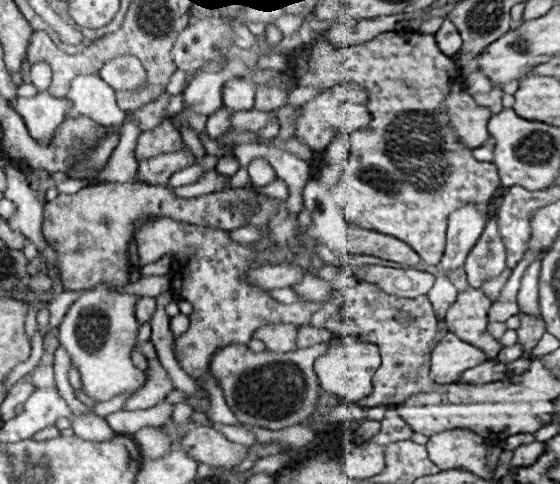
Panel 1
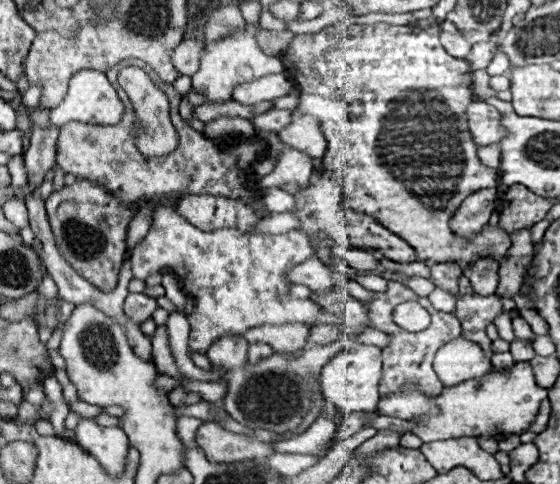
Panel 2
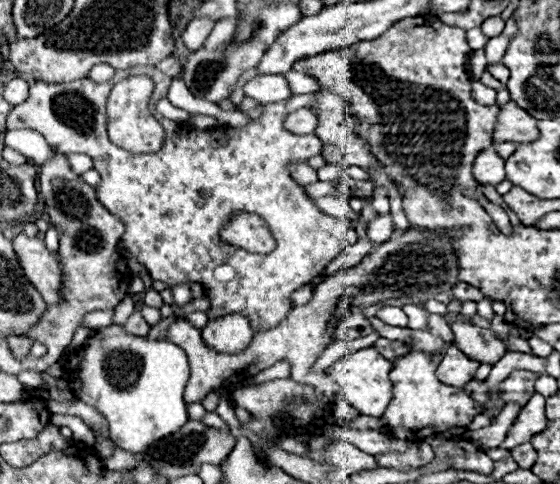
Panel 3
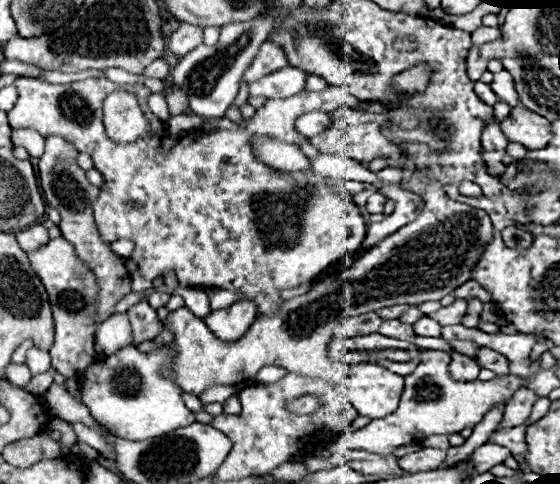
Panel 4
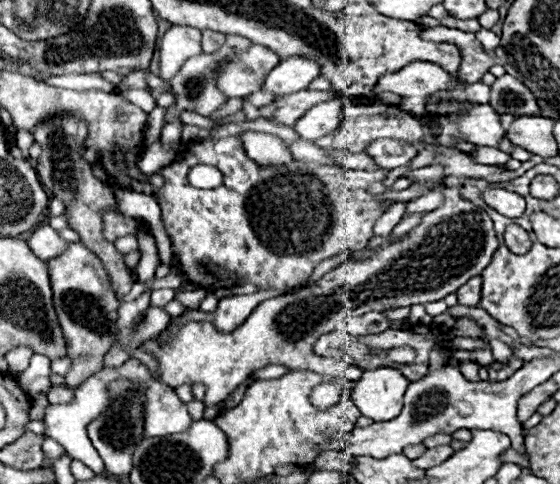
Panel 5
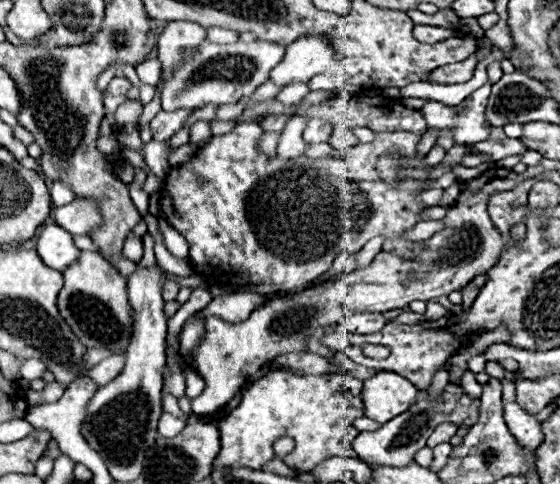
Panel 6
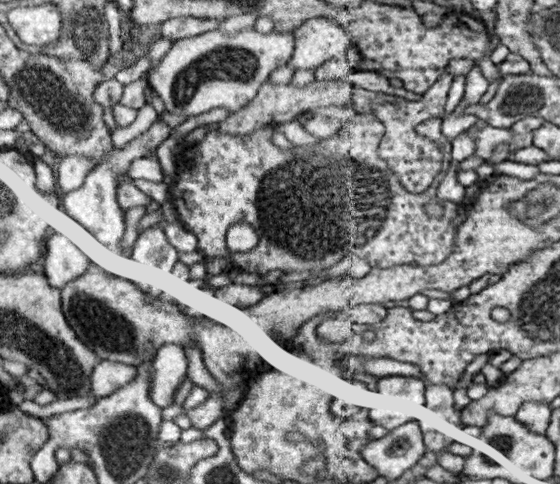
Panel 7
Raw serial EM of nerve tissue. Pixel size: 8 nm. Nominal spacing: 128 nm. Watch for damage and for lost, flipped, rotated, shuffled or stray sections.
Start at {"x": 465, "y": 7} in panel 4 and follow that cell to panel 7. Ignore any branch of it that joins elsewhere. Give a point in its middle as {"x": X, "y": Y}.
{"x": 483, "y": 0}

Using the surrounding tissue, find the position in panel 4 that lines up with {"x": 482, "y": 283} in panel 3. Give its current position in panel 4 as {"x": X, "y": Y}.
{"x": 482, "y": 283}

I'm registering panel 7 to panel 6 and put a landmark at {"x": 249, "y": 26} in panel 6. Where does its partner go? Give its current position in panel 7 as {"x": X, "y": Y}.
{"x": 251, "y": 22}

